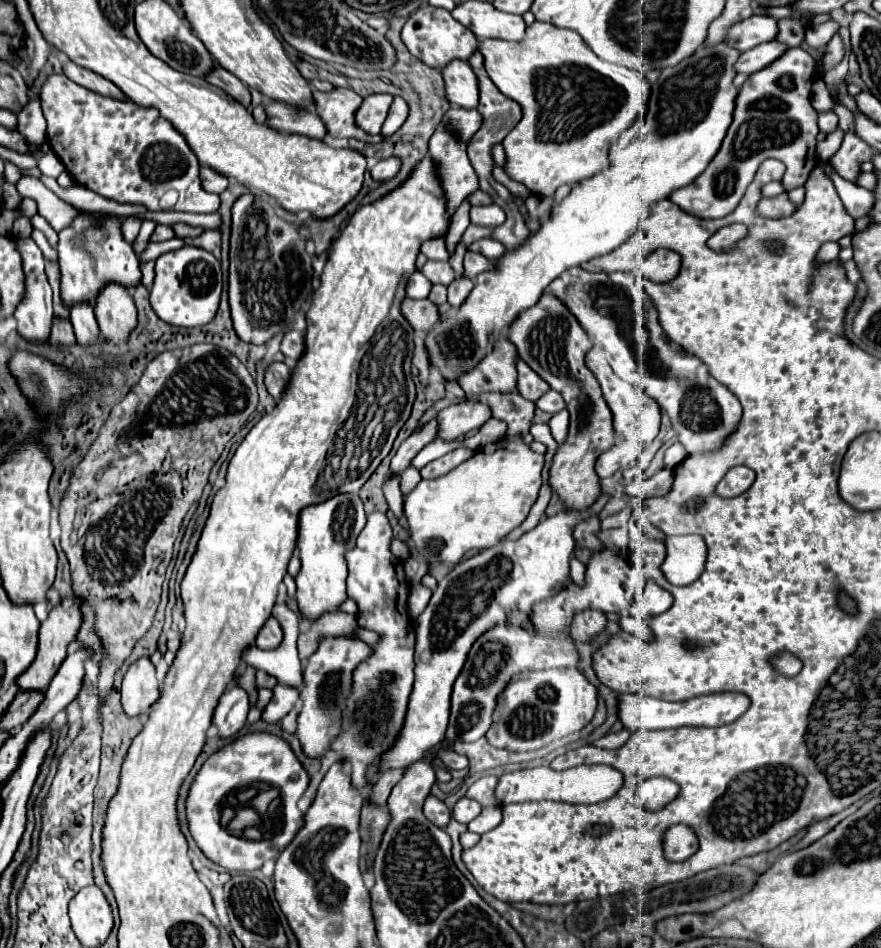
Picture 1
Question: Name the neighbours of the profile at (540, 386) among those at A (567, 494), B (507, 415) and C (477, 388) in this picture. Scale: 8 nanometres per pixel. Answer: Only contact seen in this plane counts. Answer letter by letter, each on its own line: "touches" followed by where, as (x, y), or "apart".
A: touches (534, 371)
B: touches (524, 397)
C: touches (517, 374)

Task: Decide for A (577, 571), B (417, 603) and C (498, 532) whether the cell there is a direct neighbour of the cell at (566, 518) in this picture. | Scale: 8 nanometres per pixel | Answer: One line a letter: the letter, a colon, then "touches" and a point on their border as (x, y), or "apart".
A: touches (569, 568)
B: touches (426, 606)
C: touches (488, 547)

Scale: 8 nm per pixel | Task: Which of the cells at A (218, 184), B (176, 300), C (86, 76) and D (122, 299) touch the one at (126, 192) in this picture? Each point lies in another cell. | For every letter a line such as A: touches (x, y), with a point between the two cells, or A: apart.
A: touches (202, 185)
B: apart
C: touches (93, 90)
D: apart

